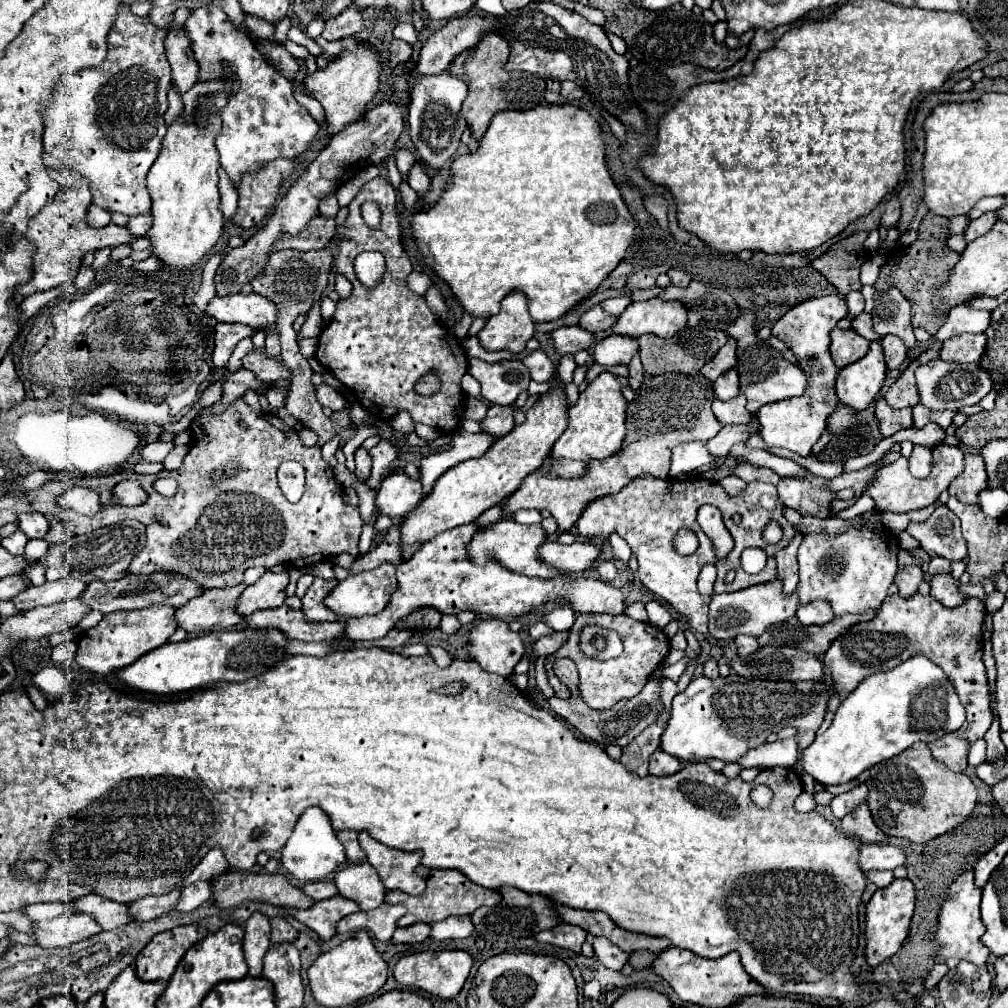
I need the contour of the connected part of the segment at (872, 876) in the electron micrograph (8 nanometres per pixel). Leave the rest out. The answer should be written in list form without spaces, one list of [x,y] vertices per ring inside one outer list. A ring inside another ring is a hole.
[[[870,871],[866,873],[868,881],[872,881],[878,889],[884,889],[888,887],[892,881],[894,881],[894,873],[892,871]]]

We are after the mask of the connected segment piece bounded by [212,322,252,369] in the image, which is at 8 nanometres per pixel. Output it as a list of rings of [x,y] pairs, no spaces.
[[[219,322],[216,325],[216,335],[214,335],[216,347],[214,347],[214,355],[212,355],[216,369],[226,369],[234,347],[238,345],[238,341],[242,341],[248,335],[252,335],[252,329],[248,329],[248,326],[240,325],[240,323]]]

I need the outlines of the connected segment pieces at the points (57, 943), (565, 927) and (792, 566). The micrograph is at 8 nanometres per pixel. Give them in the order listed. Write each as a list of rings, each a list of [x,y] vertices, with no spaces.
[[[74,913],[70,917],[56,917],[52,921],[36,923],[34,937],[40,947],[58,949],[58,947],[70,947],[78,941],[90,939],[92,935],[98,935],[102,927],[92,919],[92,915]]]
[[[558,923],[556,929],[536,935],[536,939],[540,943],[550,943],[550,945],[556,945],[562,949],[570,949],[574,953],[580,953],[580,947],[586,941],[586,937],[588,937],[588,933],[582,927],[576,927],[570,923]]]
[[[796,533],[794,539],[788,543],[788,547],[776,553],[776,565],[778,565],[778,575],[784,581],[784,593],[794,593],[798,585],[796,551],[798,551],[800,541],[802,541],[802,533]]]

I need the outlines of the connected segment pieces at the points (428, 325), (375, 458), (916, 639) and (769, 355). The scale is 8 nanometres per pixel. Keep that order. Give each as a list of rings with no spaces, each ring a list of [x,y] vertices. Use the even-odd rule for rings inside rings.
[[[374,177],[372,181],[368,181],[360,189],[360,193],[350,203],[350,213],[348,213],[344,225],[338,227],[338,237],[340,237],[338,255],[334,257],[332,267],[336,269],[338,275],[344,275],[354,285],[354,289],[352,289],[352,295],[346,301],[338,301],[338,307],[336,307],[336,313],[334,313],[332,321],[326,323],[326,327],[318,335],[318,347],[316,347],[314,357],[342,385],[346,385],[350,391],[354,391],[360,405],[366,411],[370,411],[374,417],[392,419],[396,413],[408,411],[414,423],[434,427],[442,433],[454,433],[460,427],[462,409],[464,409],[460,377],[468,371],[468,357],[466,357],[464,349],[460,347],[460,343],[456,341],[456,337],[452,335],[452,331],[444,329],[438,323],[434,313],[428,309],[426,299],[412,293],[406,287],[406,277],[412,271],[412,265],[410,265],[410,259],[408,259],[408,255],[402,247],[402,239],[400,239],[400,225],[398,225],[398,217],[396,217],[396,191],[384,177]],[[364,201],[378,203],[380,213],[382,213],[382,221],[380,221],[378,229],[370,229],[364,223],[364,219],[360,215],[360,203],[364,203]],[[360,251],[378,251],[386,257],[386,271],[384,271],[382,283],[376,285],[374,289],[364,287],[358,281],[356,273],[354,273],[354,259]],[[426,373],[440,375],[440,389],[432,397],[422,397],[420,393],[416,393],[416,383]]]
[[[380,441],[376,447],[372,447],[370,451],[370,457],[372,457],[372,475],[370,475],[370,479],[366,481],[372,489],[374,487],[378,487],[378,483],[380,483],[380,475],[382,473],[386,473],[388,471],[388,467],[390,467],[390,463],[396,459],[396,447],[390,443],[390,441]]]
[[[898,593],[888,595],[872,621],[850,627],[830,645],[830,649],[822,657],[824,665],[830,669],[836,695],[840,699],[846,699],[868,675],[894,669],[898,663],[914,655],[926,655],[950,677],[966,709],[964,725],[958,731],[944,735],[936,743],[930,743],[928,747],[934,759],[946,763],[948,769],[962,773],[968,767],[970,745],[976,739],[984,737],[984,733],[992,725],[992,713],[988,707],[990,693],[986,683],[986,667],[982,663],[982,635],[978,639],[978,625],[982,629],[984,611],[984,603],[978,597],[968,597],[960,607],[948,609],[942,607],[942,603],[936,603],[936,599],[932,599],[930,595],[916,593],[908,599],[900,597]]]
[[[740,313],[740,317],[728,327],[728,335],[738,341],[738,373],[740,373],[740,389],[746,395],[748,411],[756,413],[762,405],[772,401],[782,401],[788,397],[798,397],[806,389],[806,377],[802,369],[794,363],[788,363],[780,351],[766,345],[766,341],[758,339],[754,319],[750,313]]]

